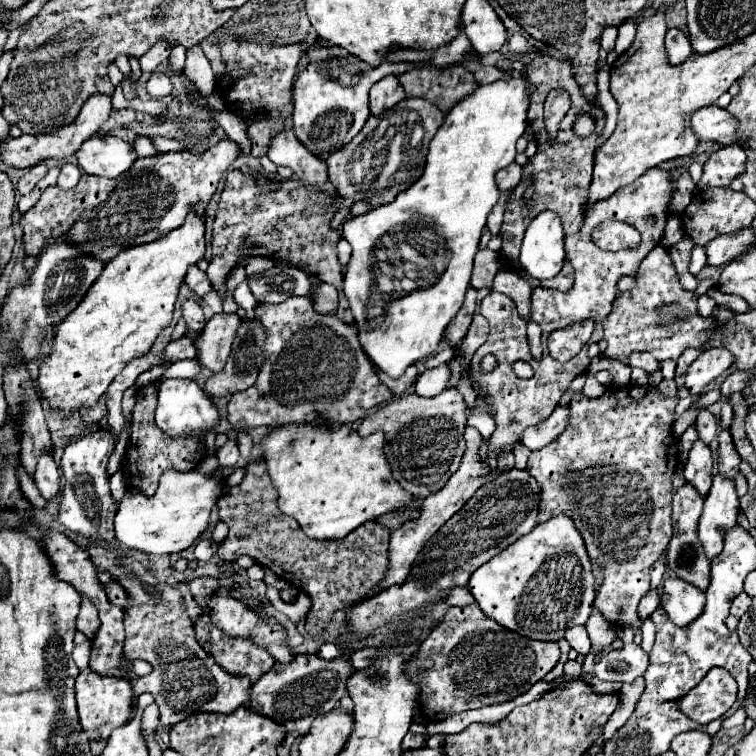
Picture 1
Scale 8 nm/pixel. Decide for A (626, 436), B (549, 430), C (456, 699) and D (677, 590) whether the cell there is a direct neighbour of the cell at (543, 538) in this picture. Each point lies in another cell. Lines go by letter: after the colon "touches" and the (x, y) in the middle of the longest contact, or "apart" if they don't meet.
A: touches (575, 528)
B: apart
C: touches (511, 629)
D: apart

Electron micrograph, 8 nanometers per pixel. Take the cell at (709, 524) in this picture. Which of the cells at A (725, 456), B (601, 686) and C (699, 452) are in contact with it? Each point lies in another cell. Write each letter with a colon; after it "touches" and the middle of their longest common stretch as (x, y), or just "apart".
A: touches (725, 476)
B: apart
C: touches (710, 487)

